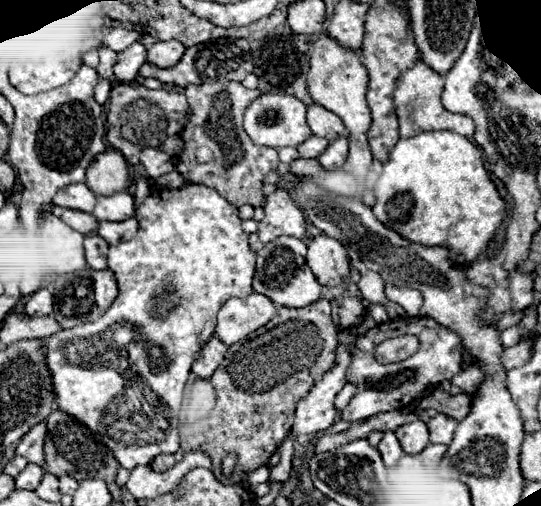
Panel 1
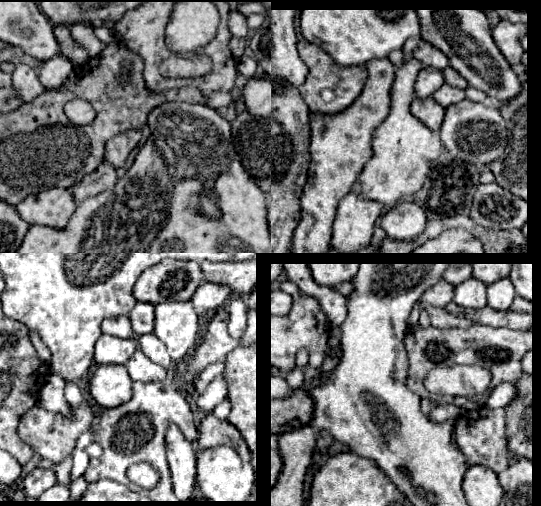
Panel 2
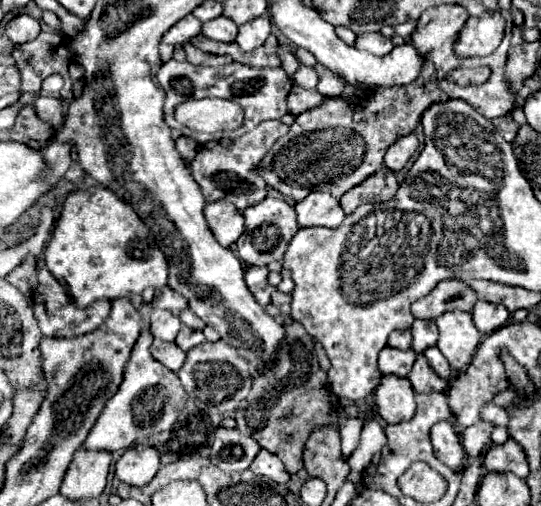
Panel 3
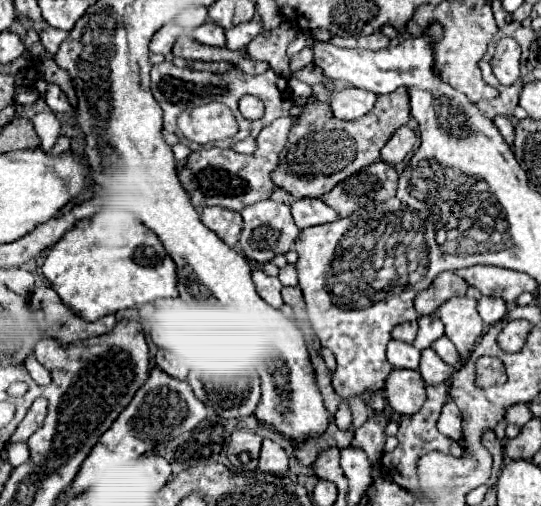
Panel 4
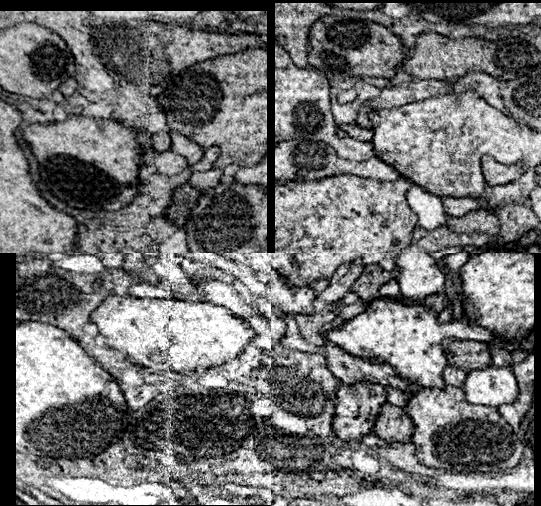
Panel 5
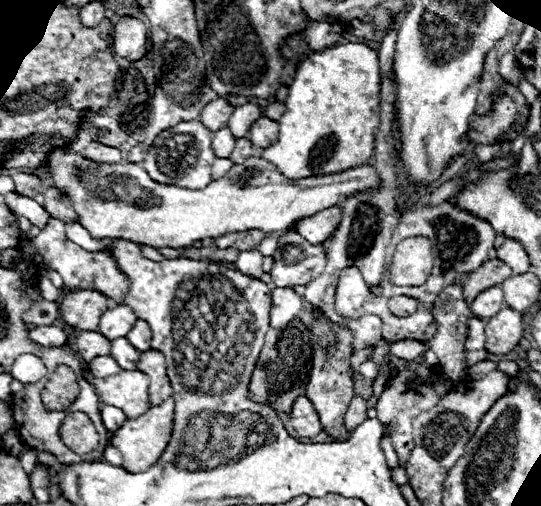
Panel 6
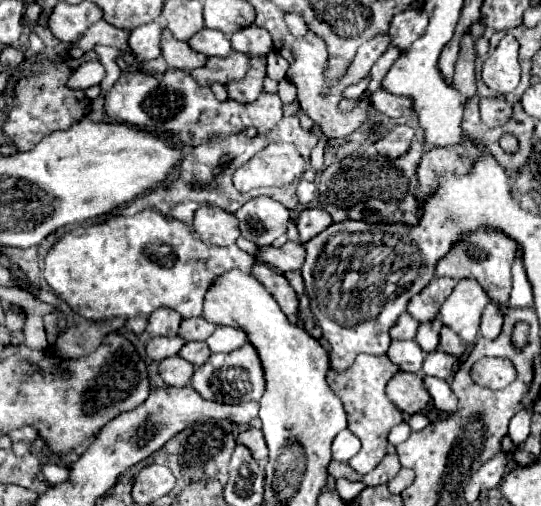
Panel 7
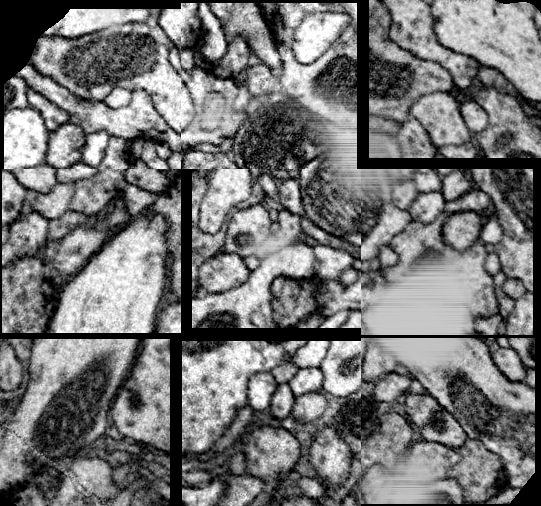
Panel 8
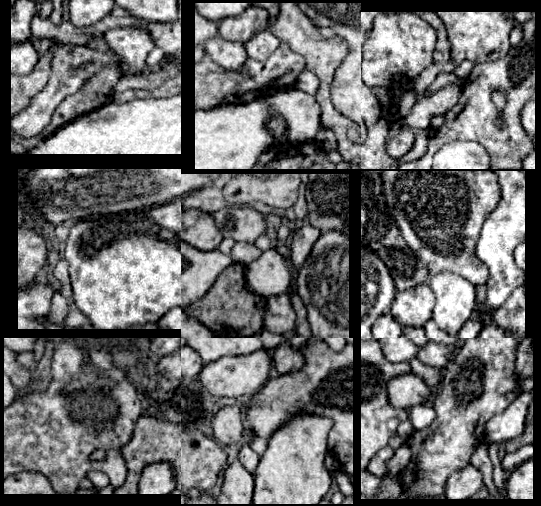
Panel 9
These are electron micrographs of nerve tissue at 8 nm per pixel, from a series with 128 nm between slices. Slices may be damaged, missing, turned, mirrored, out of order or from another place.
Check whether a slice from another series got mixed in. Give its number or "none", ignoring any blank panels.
5

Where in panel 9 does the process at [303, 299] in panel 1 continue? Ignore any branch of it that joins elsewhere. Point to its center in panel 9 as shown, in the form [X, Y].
[244, 224]

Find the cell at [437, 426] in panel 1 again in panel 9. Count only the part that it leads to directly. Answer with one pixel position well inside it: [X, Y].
[133, 45]

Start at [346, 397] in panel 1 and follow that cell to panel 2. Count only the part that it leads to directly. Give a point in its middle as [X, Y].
[4, 99]

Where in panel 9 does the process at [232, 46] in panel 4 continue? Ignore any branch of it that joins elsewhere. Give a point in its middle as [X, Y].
[261, 46]

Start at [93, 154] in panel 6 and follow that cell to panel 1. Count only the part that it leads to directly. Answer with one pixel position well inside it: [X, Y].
[161, 54]

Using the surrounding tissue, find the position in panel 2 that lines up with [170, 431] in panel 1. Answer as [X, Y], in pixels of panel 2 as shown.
[161, 129]

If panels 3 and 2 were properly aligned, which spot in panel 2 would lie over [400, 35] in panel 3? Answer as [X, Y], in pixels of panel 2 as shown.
[118, 30]

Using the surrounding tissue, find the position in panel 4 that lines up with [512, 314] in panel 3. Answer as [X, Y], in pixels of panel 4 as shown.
[515, 302]

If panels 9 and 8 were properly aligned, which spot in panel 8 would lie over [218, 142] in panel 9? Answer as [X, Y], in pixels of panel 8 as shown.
[143, 230]

